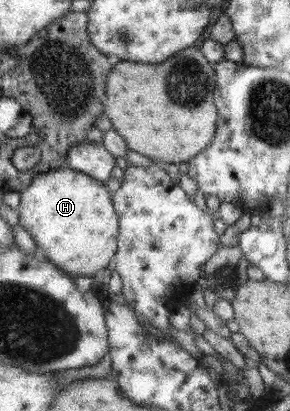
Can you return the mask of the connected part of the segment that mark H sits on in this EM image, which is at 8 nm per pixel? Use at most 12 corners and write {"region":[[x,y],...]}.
{"region":[[63,166],[19,191],[18,224],[70,277],[116,251],[104,184]]}

